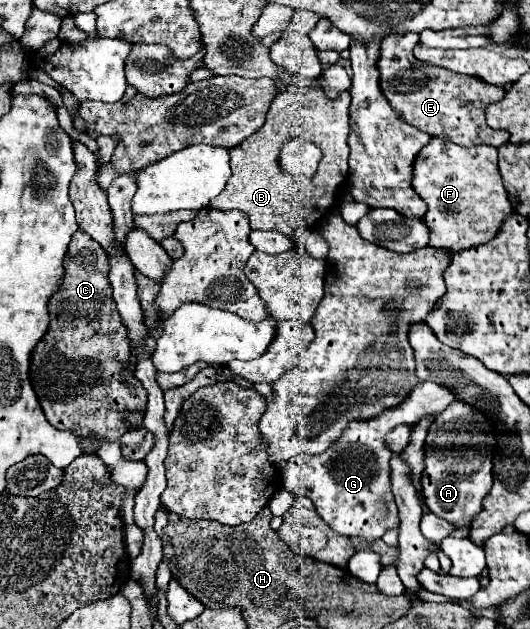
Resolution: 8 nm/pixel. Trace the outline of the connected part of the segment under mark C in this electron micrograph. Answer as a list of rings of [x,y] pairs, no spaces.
[[[83,231],[71,237],[61,287],[49,299],[49,317],[49,329],[31,357],[29,379],[49,423],[77,433],[85,453],[93,453],[97,441],[117,441],[129,431],[121,421],[125,409],[147,411],[147,389],[125,369],[129,341],[111,297],[109,255]]]

